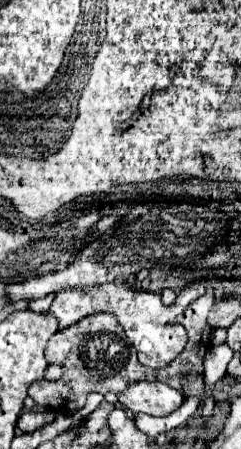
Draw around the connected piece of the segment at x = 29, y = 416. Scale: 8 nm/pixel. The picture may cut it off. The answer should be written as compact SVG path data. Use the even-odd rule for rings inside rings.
M24 411L18 419L18 429L22 433L34 431L34 427L44 427L48 421L54 421L54 413L50 413L50 411Z

